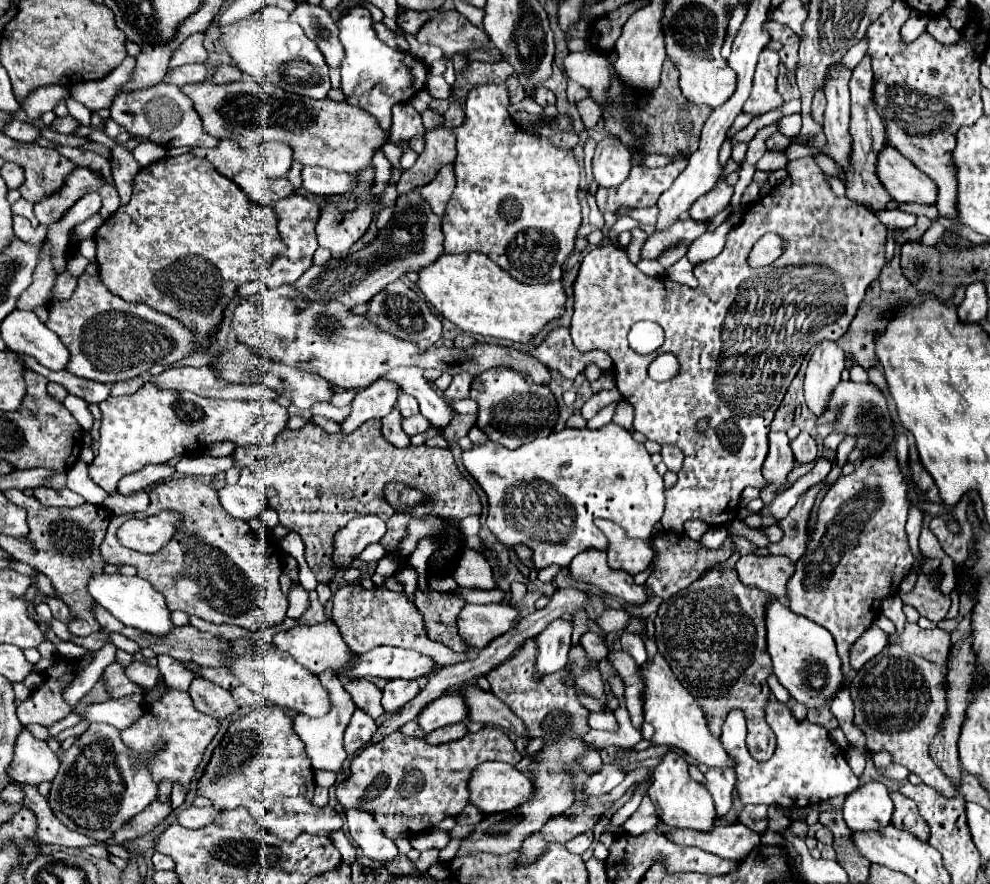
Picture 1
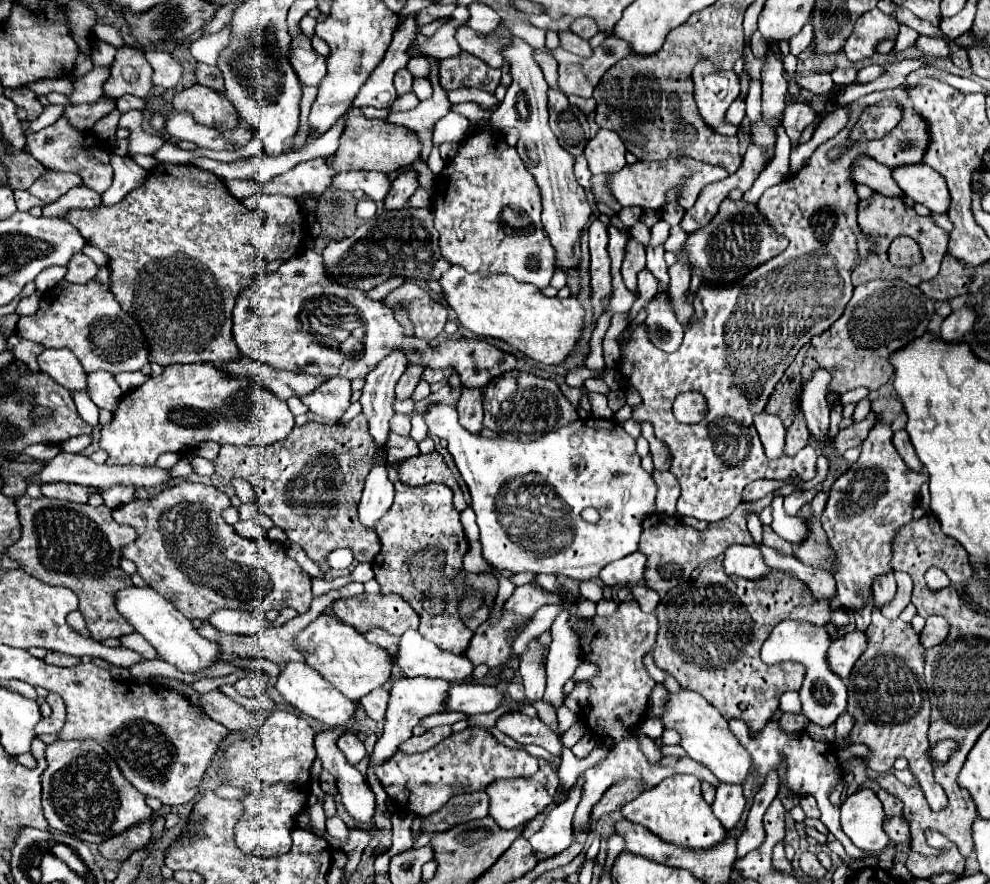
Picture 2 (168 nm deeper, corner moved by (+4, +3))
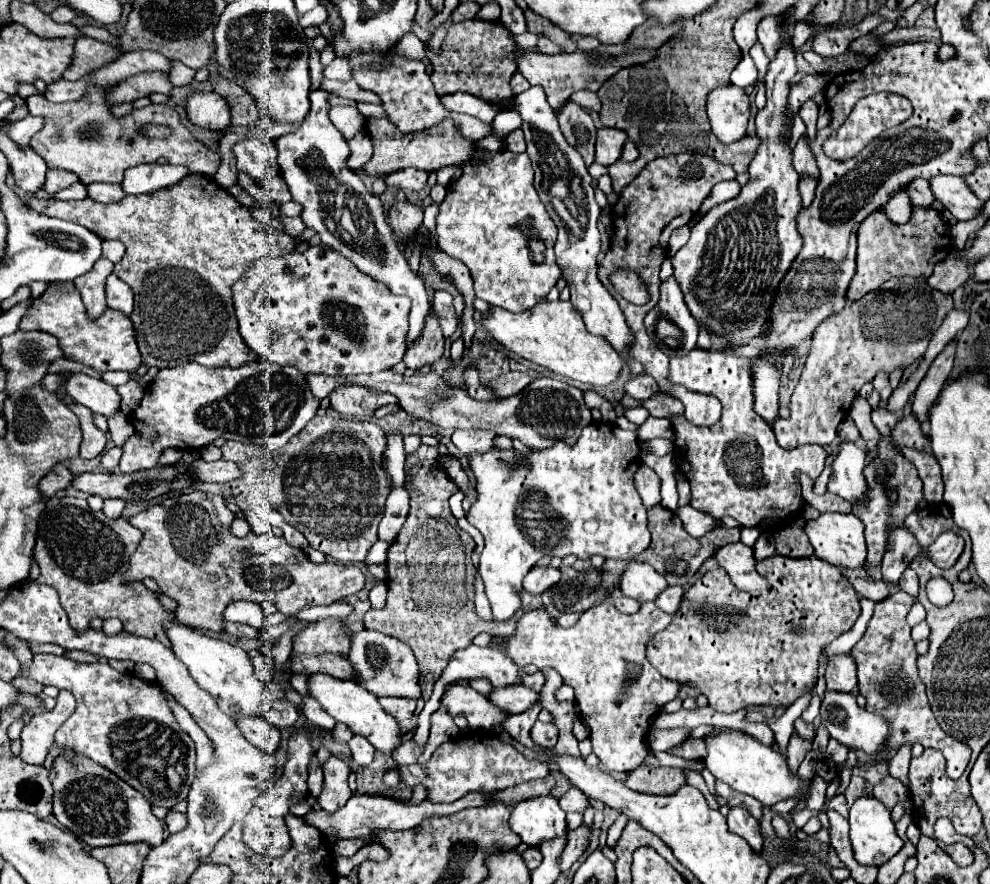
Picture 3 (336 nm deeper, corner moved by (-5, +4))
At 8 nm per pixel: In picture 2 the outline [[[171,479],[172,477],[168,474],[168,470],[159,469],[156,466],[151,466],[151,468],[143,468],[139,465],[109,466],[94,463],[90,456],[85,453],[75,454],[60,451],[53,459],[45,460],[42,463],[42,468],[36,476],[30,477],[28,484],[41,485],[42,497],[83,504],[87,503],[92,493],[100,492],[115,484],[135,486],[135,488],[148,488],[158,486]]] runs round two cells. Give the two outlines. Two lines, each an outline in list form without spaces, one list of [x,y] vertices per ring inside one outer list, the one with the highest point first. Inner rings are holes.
[[[60,451],[53,459],[45,460],[44,463],[42,463],[42,468],[38,471],[36,476],[30,477],[28,484],[43,486],[47,483],[72,483],[96,487],[102,491],[115,484],[135,486],[135,488],[154,487],[170,481],[171,479],[172,477],[168,474],[168,470],[159,469],[159,467],[156,466],[151,466],[151,468],[143,468],[139,465],[109,466],[94,463],[90,456],[85,453],[75,454]]]
[[[47,483],[41,487],[42,497],[81,504],[87,503],[88,498],[95,492],[100,492],[100,489],[72,483]]]

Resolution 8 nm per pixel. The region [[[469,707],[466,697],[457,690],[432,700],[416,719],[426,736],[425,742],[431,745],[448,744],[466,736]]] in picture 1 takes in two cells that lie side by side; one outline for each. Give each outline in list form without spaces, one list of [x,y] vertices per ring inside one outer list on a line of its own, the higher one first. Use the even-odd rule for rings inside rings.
[[[457,690],[446,693],[444,696],[432,700],[431,704],[421,711],[416,719],[424,732],[429,733],[448,724],[465,723],[468,720],[469,707],[466,697]]]
[[[463,722],[448,724],[447,727],[438,728],[433,732],[426,733],[424,740],[431,745],[448,744],[448,742],[460,740],[460,738],[463,738],[468,733],[465,725]]]

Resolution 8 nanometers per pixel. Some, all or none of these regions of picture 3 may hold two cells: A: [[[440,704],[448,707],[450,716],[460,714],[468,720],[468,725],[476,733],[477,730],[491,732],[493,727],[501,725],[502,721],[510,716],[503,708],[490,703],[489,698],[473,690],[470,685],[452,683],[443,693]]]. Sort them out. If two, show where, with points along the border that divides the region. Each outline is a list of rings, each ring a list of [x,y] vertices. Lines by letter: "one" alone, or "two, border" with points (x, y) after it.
A: one

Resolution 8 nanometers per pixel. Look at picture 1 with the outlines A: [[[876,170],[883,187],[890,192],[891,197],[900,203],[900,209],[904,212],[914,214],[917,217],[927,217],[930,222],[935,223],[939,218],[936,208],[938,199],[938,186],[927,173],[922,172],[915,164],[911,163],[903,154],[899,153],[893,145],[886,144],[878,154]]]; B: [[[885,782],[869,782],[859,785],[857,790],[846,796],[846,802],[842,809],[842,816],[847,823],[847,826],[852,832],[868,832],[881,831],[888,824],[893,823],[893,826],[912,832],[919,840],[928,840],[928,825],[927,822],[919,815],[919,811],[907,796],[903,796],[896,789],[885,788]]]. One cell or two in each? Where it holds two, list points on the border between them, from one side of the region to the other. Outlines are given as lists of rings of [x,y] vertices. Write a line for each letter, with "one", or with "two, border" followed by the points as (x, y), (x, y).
A: two, border (900, 203), (911, 202), (935, 205)
B: two, border (891, 789), (888, 794), (893, 804), (893, 811), (890, 817), (891, 822)

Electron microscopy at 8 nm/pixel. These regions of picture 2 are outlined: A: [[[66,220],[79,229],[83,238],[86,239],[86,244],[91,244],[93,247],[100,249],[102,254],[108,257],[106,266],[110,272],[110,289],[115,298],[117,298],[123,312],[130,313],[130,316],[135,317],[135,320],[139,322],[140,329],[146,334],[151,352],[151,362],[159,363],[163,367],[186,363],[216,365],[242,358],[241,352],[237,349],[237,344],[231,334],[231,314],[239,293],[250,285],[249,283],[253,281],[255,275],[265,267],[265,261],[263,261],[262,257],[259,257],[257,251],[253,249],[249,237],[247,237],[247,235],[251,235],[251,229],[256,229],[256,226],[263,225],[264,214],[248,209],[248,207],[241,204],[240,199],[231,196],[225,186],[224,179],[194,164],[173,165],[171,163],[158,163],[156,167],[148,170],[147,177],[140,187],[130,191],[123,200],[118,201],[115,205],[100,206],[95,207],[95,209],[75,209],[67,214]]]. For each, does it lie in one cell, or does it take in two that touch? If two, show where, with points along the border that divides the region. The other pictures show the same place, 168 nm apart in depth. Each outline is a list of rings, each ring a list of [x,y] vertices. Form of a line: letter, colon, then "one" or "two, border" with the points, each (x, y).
A: one

